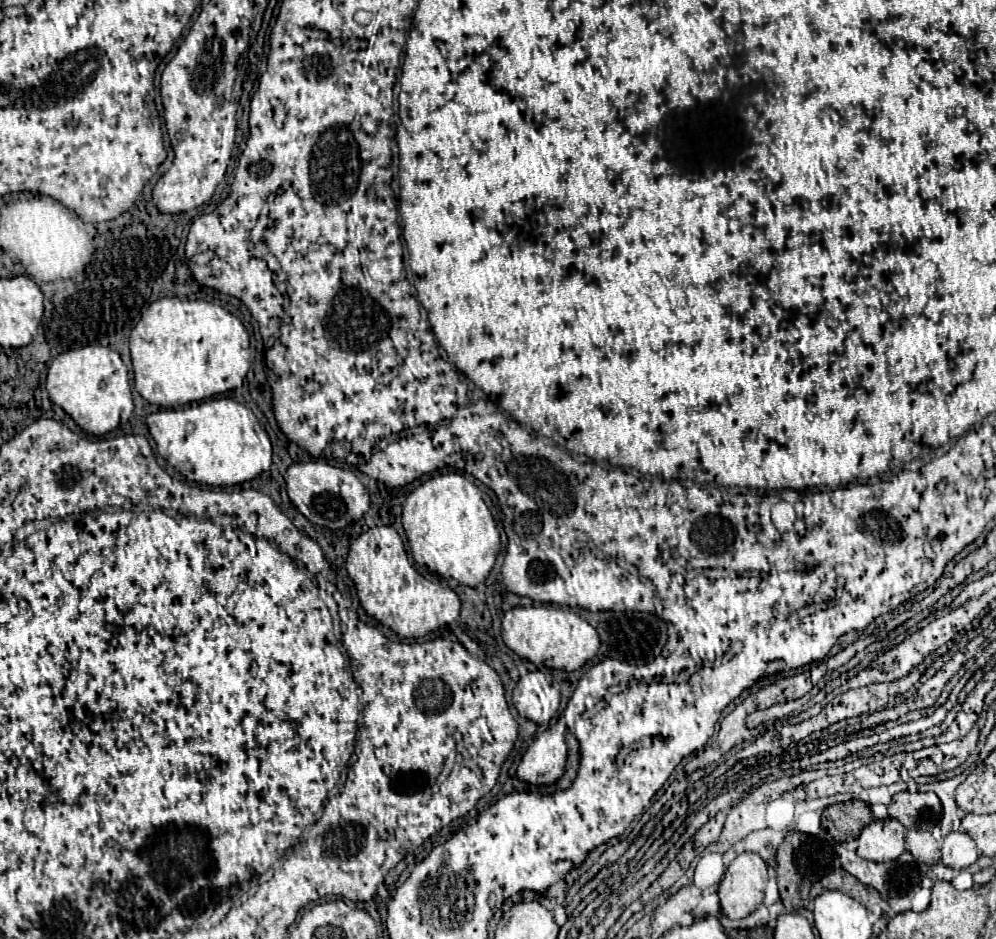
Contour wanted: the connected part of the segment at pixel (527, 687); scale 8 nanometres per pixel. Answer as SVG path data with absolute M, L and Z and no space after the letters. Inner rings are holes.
M532 671L516 683L512 703L522 717L538 725L546 725L558 711L560 685L552 675Z

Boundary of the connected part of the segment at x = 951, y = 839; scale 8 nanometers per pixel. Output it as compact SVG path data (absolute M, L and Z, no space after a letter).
M948 833L942 839L942 863L952 869L970 867L978 859L974 839L966 833Z

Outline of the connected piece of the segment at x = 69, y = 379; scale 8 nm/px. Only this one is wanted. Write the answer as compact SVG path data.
M86 345L58 355L48 369L46 389L56 405L60 405L84 431L94 435L116 429L130 419L134 409L128 369L116 351L102 345Z

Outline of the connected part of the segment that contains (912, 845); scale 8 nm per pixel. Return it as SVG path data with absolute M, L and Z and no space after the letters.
M910 829L906 835L906 849L926 865L936 865L940 861L940 843L930 831Z

